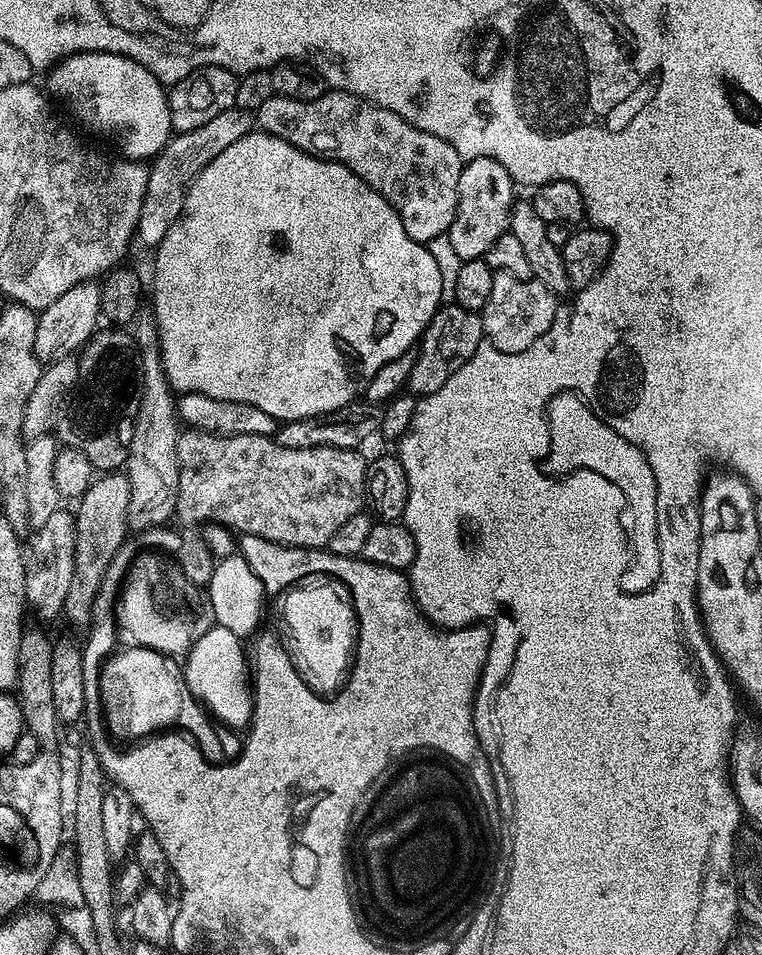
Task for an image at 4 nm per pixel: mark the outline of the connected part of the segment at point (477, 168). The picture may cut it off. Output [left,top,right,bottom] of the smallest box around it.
[447,156,518,260]

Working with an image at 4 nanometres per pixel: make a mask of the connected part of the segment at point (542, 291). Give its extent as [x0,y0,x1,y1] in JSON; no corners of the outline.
[480,272,558,354]

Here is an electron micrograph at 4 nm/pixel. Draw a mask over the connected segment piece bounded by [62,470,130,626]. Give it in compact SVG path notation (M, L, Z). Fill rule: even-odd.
M120 470L93 479L86 494L80 497L75 505L74 576L62 613L64 620L68 619L70 623L81 624L81 626L91 624L94 614L94 598L98 598L98 590L102 586L106 570L110 566L110 562L114 562L114 554L118 554L118 550L130 536L129 506L130 482L127 475Z

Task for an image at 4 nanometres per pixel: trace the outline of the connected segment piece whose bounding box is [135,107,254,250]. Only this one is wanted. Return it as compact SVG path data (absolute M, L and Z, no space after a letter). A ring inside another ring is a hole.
M237 107L222 110L198 126L198 130L178 132L169 140L168 145L151 161L146 182L146 198L142 202L142 214L138 218L135 239L141 240L148 250L155 249L156 245L166 238L166 230L174 226L174 222L182 214L186 194L196 180L196 175L207 166L226 146L234 146L244 136L251 136L254 131L254 116L251 111Z

